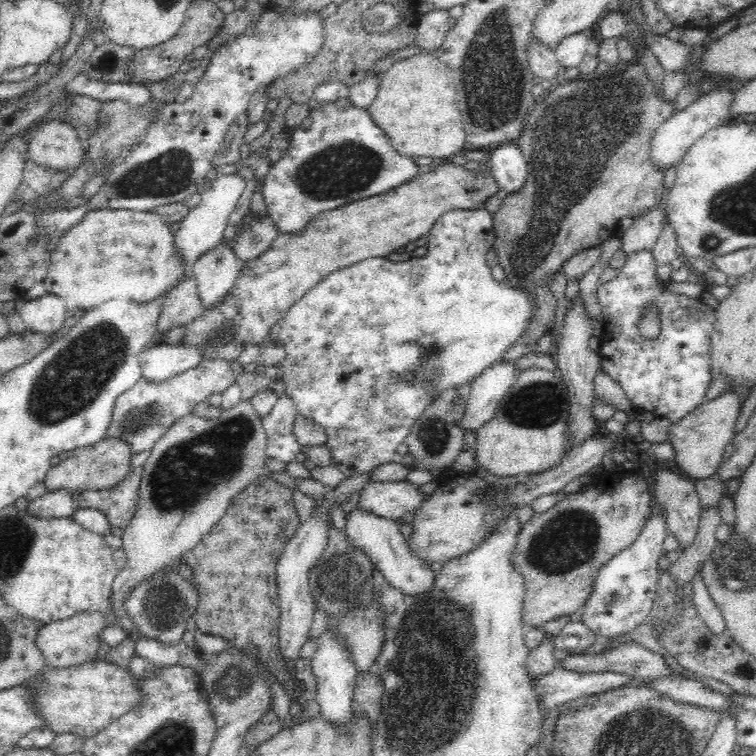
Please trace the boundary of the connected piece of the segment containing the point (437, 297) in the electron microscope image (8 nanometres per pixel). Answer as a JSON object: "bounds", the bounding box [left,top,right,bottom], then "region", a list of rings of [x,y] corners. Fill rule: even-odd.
{"bounds":[268,209,537,478],"region":[[[460,209],[445,212],[436,219],[427,232],[429,241],[424,256],[412,256],[411,259],[403,262],[390,261],[386,257],[372,257],[331,272],[290,307],[284,318],[278,320],[270,330],[268,338],[279,343],[286,351],[286,358],[281,365],[283,372],[281,379],[285,384],[285,394],[295,402],[297,414],[324,428],[327,435],[325,445],[332,453],[332,464],[336,465],[347,478],[364,474],[375,466],[392,462],[398,456],[396,448],[406,441],[418,416],[438,398],[438,395],[448,388],[458,388],[480,376],[486,368],[500,361],[510,346],[520,342],[521,337],[529,329],[537,309],[535,300],[526,290],[512,288],[506,286],[506,282],[496,281],[487,266],[485,256],[495,240],[493,230],[493,220],[487,209]]]}

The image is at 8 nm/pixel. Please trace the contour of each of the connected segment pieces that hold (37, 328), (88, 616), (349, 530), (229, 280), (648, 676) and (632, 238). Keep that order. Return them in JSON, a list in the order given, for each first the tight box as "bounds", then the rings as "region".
[{"bounds":[21,292,68,335],"region":[[[50,292],[36,300],[25,301],[21,313],[29,331],[48,335],[57,333],[64,326],[68,315],[68,307],[64,300]]]},{"bounds":[36,611,110,668],"region":[[[100,611],[78,613],[70,618],[44,624],[36,634],[36,645],[45,658],[45,664],[51,668],[70,668],[96,660],[100,648],[100,630],[110,625]]]},{"bounds":[345,506,435,595],"region":[[[357,506],[346,517],[345,535],[363,550],[392,587],[405,595],[422,595],[435,583],[435,572],[410,550],[400,531],[400,523],[401,520],[383,519]]]},{"bounds":[190,243,240,310],"region":[[[225,243],[197,258],[190,274],[196,279],[203,307],[210,310],[224,302],[239,270],[240,262],[236,253]]]},{"bounds":[558,641,674,682],"region":[[[634,641],[601,653],[570,654],[558,663],[564,669],[576,672],[617,672],[632,678],[641,678],[643,682],[654,682],[660,676],[674,674],[663,656]]]},{"bounds":[621,205,667,255],"region":[[[658,205],[635,217],[631,226],[621,234],[621,249],[627,255],[651,250],[664,228],[667,212]]]}]

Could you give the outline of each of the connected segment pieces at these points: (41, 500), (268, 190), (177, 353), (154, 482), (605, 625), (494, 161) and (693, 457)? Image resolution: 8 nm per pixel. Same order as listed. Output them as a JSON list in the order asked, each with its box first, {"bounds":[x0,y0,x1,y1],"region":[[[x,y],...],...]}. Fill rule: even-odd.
[{"bounds":[27,488,78,518],"region":[[[62,488],[44,493],[36,499],[30,499],[27,511],[40,518],[62,518],[72,516],[78,507],[76,494]]]},{"bounds":[261,98,421,233],"region":[[[350,98],[334,102],[318,102],[309,115],[290,135],[289,146],[282,157],[271,164],[261,193],[267,204],[267,217],[274,221],[280,233],[302,231],[309,220],[319,212],[332,210],[351,202],[367,199],[406,184],[421,170],[412,157],[396,152],[390,146],[386,133],[374,124],[368,108],[356,108]]]},{"bounds":[139,343,204,382],"region":[[[160,343],[139,355],[141,376],[148,382],[160,382],[195,368],[204,360],[198,347]]]},{"bounds":[111,400,267,618],"region":[[[241,400],[220,416],[206,420],[194,414],[182,416],[151,448],[150,456],[143,464],[137,511],[122,534],[126,566],[119,570],[112,583],[111,608],[118,618],[125,616],[124,598],[138,584],[154,576],[165,567],[179,561],[188,550],[192,550],[204,535],[224,516],[232,499],[258,476],[266,473],[267,437],[263,420],[254,412],[249,400]]]},{"bounds":[580,509,667,638],"region":[[[661,509],[643,526],[638,538],[628,548],[618,552],[596,575],[592,592],[580,609],[582,623],[594,634],[604,638],[618,637],[646,623],[656,596],[660,556],[667,535],[666,519]]]},{"bounds":[489,142,528,194],"region":[[[516,142],[502,143],[492,149],[489,163],[491,175],[506,194],[514,194],[525,186],[528,167]]]},{"bounds":[667,389,743,482],"region":[[[730,389],[724,390],[716,398],[699,404],[682,420],[674,422],[667,440],[674,447],[672,464],[689,474],[692,480],[694,478],[694,482],[714,476],[722,462],[726,446],[732,442],[736,434],[736,421],[740,416],[743,400],[738,393]]]}]

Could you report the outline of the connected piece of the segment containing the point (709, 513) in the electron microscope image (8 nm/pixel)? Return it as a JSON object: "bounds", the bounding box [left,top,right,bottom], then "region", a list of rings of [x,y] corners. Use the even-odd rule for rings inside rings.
{"bounds":[668,505,722,588],"region":[[[719,505],[701,511],[699,529],[692,546],[682,551],[677,562],[668,568],[668,572],[677,581],[678,588],[683,588],[684,584],[691,582],[692,577],[700,570],[700,566],[710,560],[712,551],[718,546],[715,534],[720,524],[722,519]]]}

